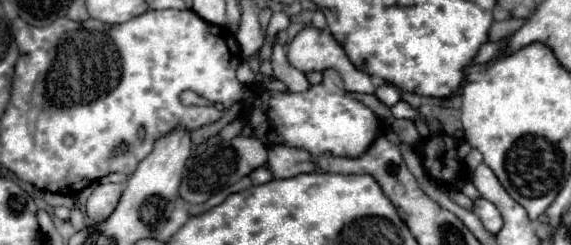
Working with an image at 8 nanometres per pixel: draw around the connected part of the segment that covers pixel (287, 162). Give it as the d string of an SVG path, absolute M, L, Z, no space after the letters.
M273 146L269 148L267 156L267 168L275 178L293 178L303 172L315 170L315 160L309 152L301 148L289 148L289 146Z

